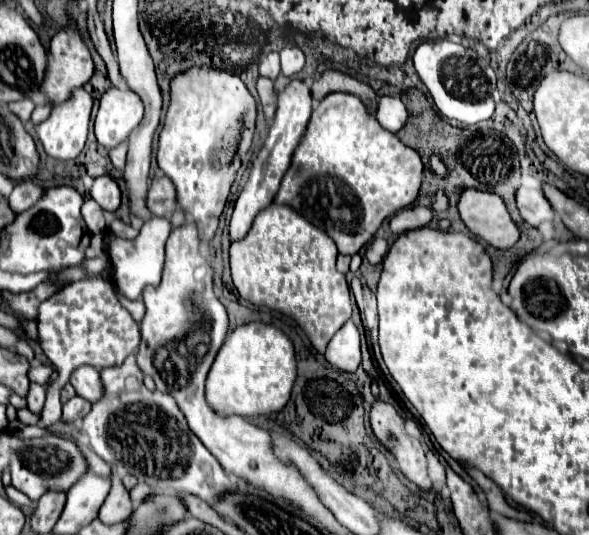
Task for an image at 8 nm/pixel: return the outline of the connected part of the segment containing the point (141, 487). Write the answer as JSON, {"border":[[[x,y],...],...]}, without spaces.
{"border":[[[137,484],[129,494],[131,494],[131,500],[133,500],[135,508],[137,508],[141,502],[145,502],[145,500],[147,500],[147,496],[151,496],[151,494],[153,494],[153,490],[151,490],[147,484]]]}

